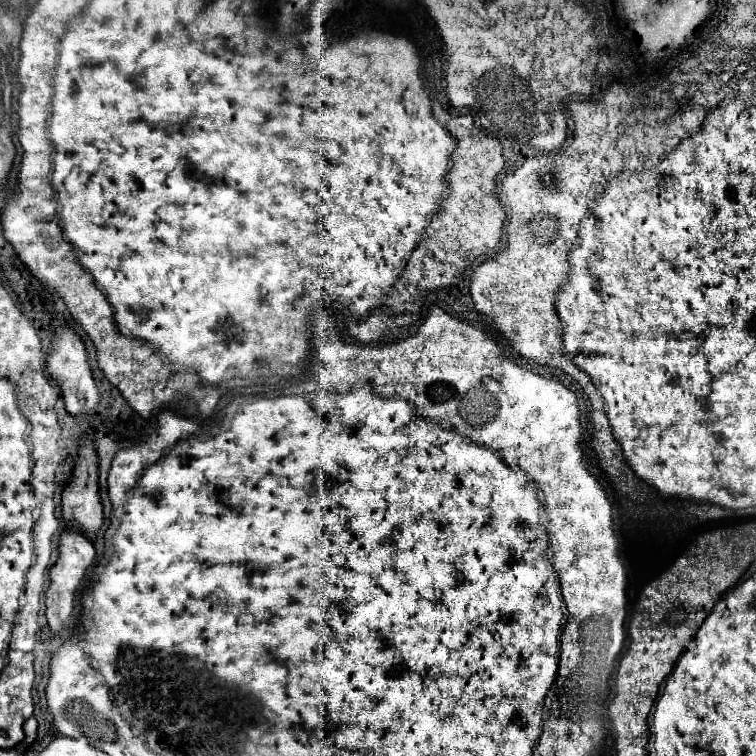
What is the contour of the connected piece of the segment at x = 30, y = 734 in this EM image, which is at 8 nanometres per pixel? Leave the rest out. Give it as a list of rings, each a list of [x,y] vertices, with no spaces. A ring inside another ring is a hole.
[[[32,717],[30,721],[26,721],[26,725],[24,725],[24,733],[26,733],[26,737],[24,737],[24,741],[16,747],[18,751],[26,751],[32,743],[34,743],[34,739],[36,739],[36,719]]]

